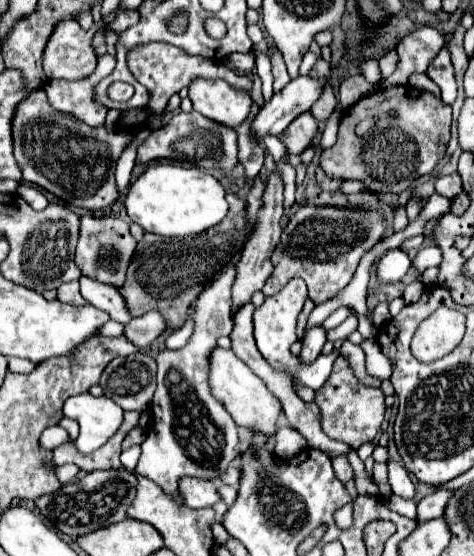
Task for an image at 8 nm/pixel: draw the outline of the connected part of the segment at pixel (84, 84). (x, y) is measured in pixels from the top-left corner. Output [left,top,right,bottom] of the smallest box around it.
[45,54,115,126]

